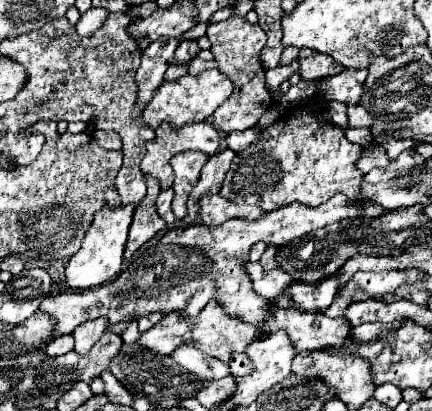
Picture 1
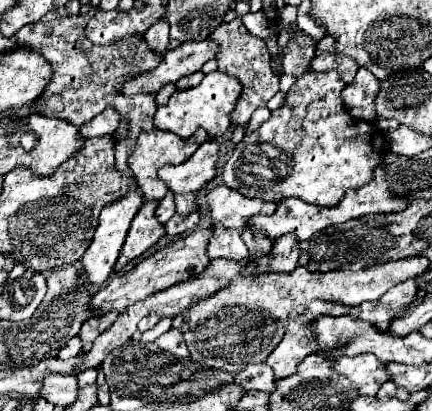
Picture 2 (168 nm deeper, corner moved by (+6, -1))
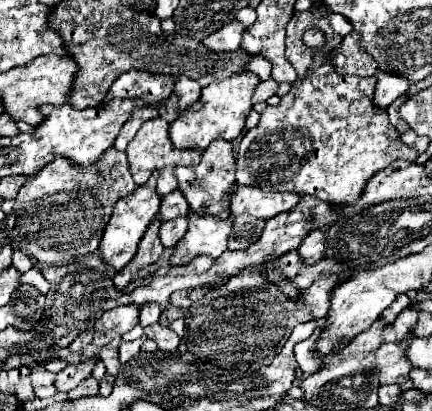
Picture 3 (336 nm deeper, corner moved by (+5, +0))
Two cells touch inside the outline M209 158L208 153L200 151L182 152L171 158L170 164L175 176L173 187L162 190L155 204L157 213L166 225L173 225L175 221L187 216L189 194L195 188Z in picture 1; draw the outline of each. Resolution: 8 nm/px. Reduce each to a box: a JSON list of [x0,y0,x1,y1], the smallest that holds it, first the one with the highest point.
[[171,151,209,221],[155,188,178,225]]

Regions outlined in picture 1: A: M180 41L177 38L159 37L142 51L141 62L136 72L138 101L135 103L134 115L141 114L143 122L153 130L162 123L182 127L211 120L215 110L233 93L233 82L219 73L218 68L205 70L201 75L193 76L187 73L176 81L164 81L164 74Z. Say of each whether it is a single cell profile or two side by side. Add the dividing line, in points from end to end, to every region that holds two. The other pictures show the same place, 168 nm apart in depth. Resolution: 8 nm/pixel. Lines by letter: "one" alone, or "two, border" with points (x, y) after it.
A: two, border (164, 81), (154, 91), (153, 96), (141, 113)

